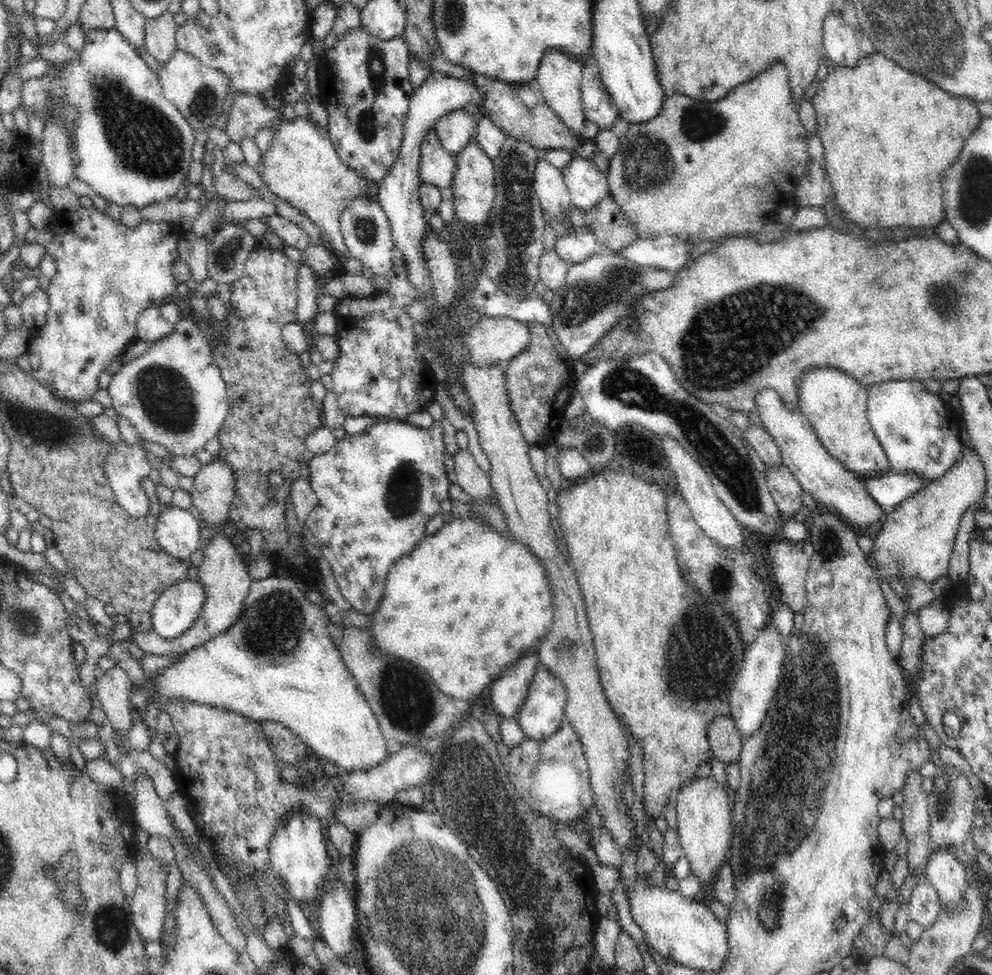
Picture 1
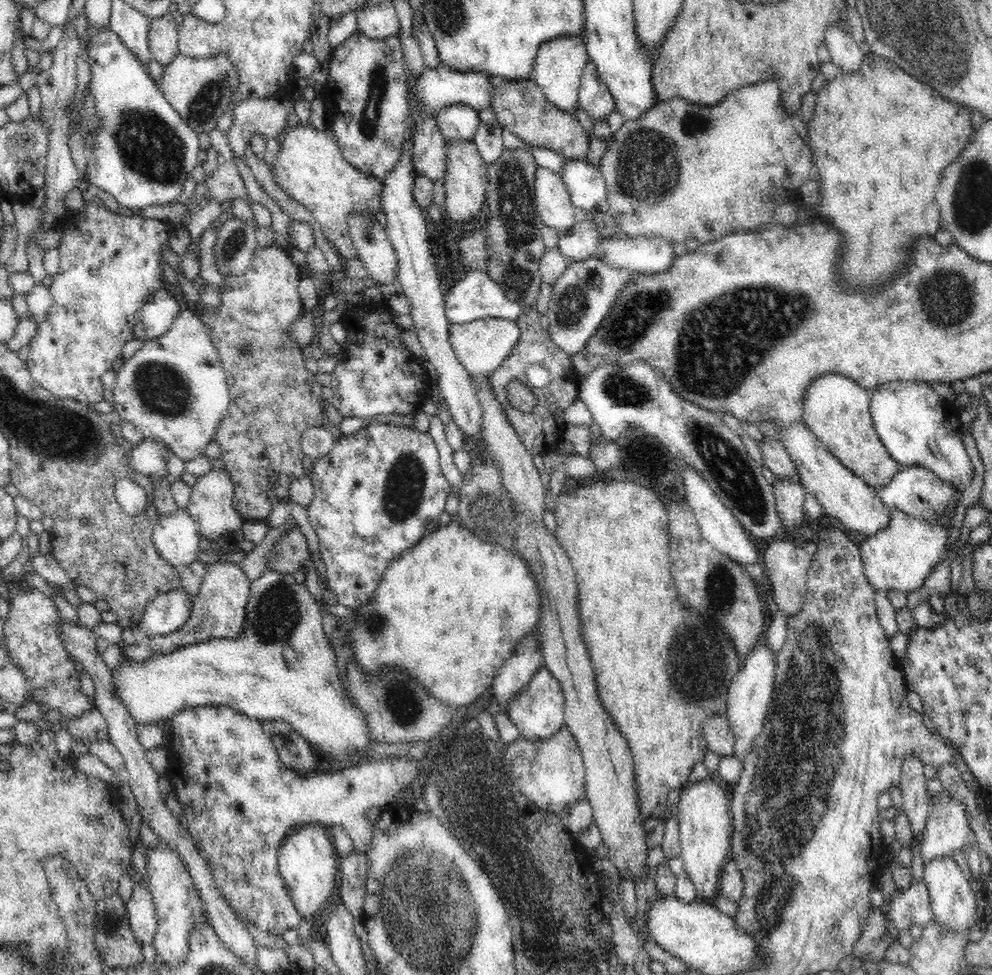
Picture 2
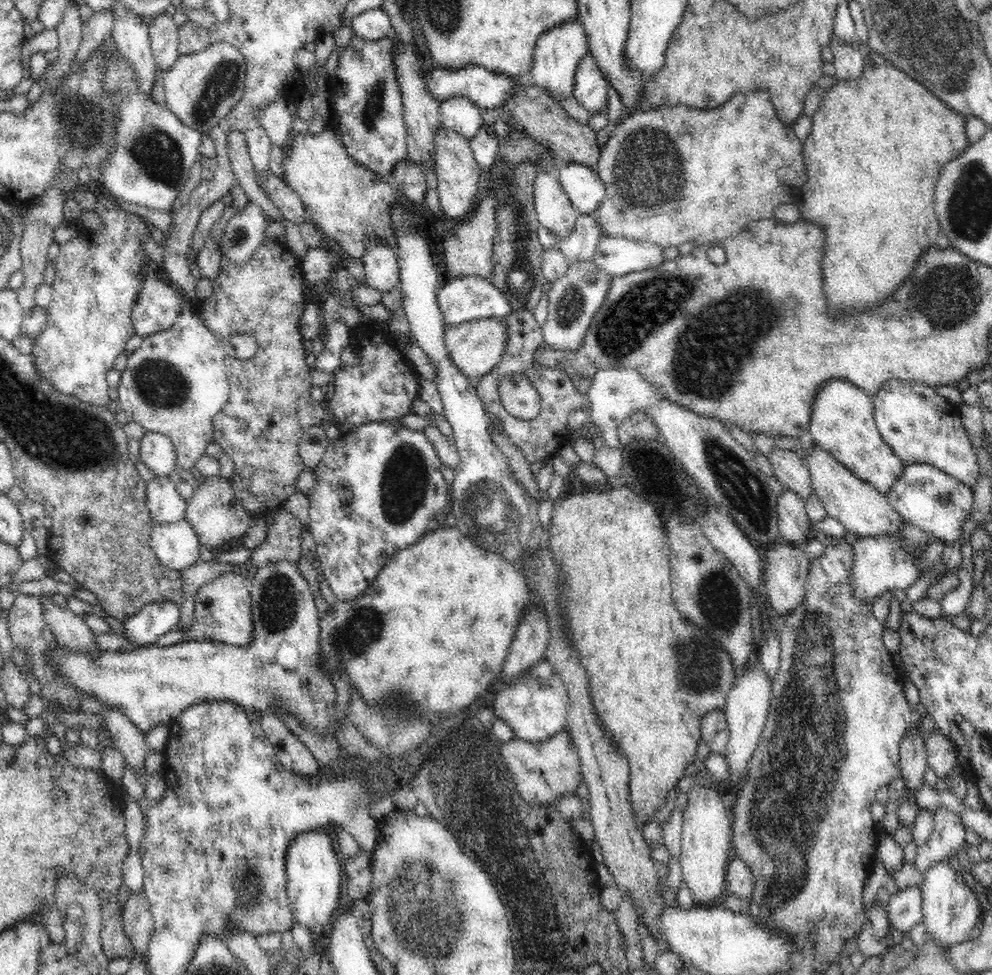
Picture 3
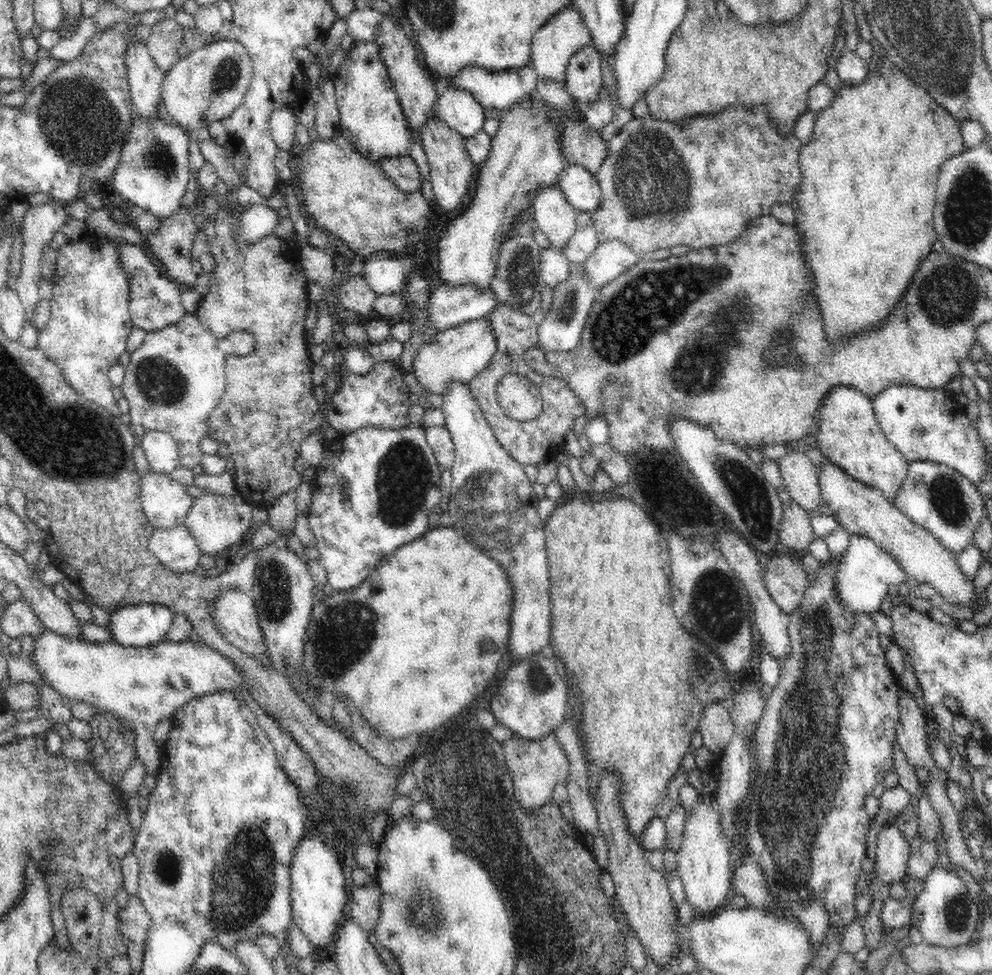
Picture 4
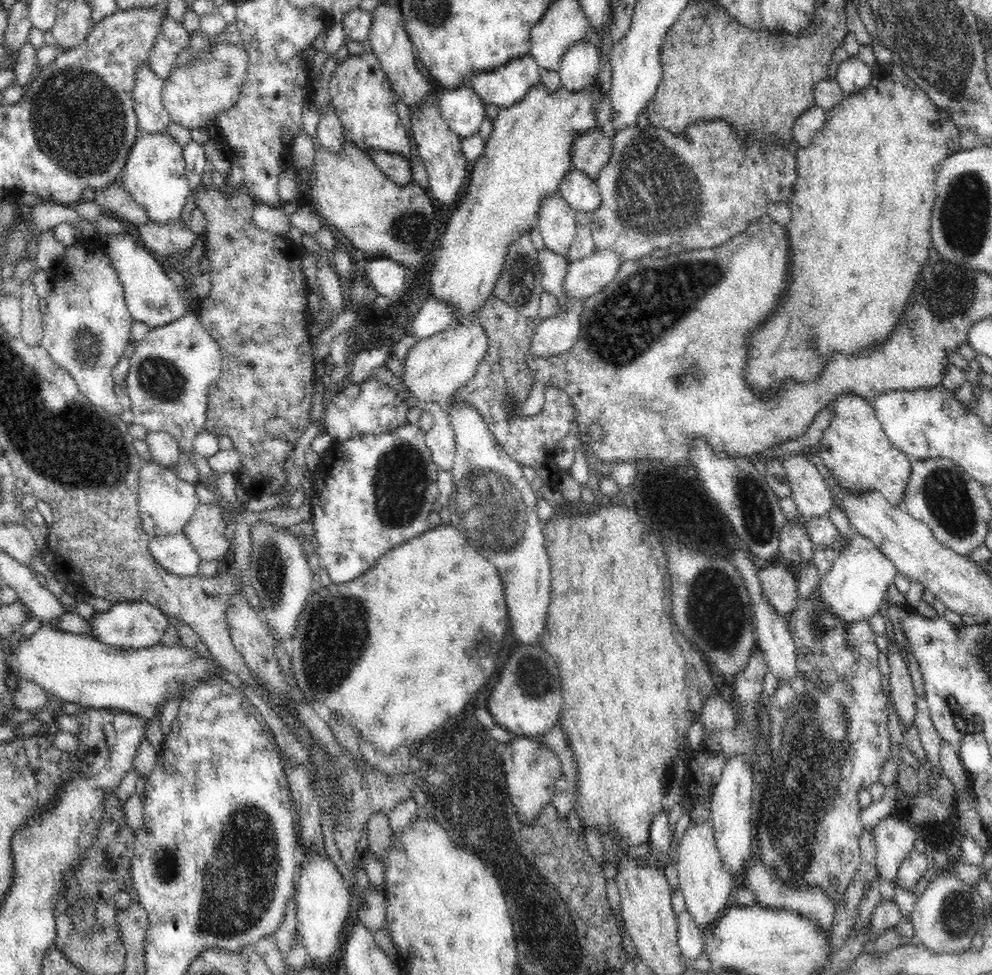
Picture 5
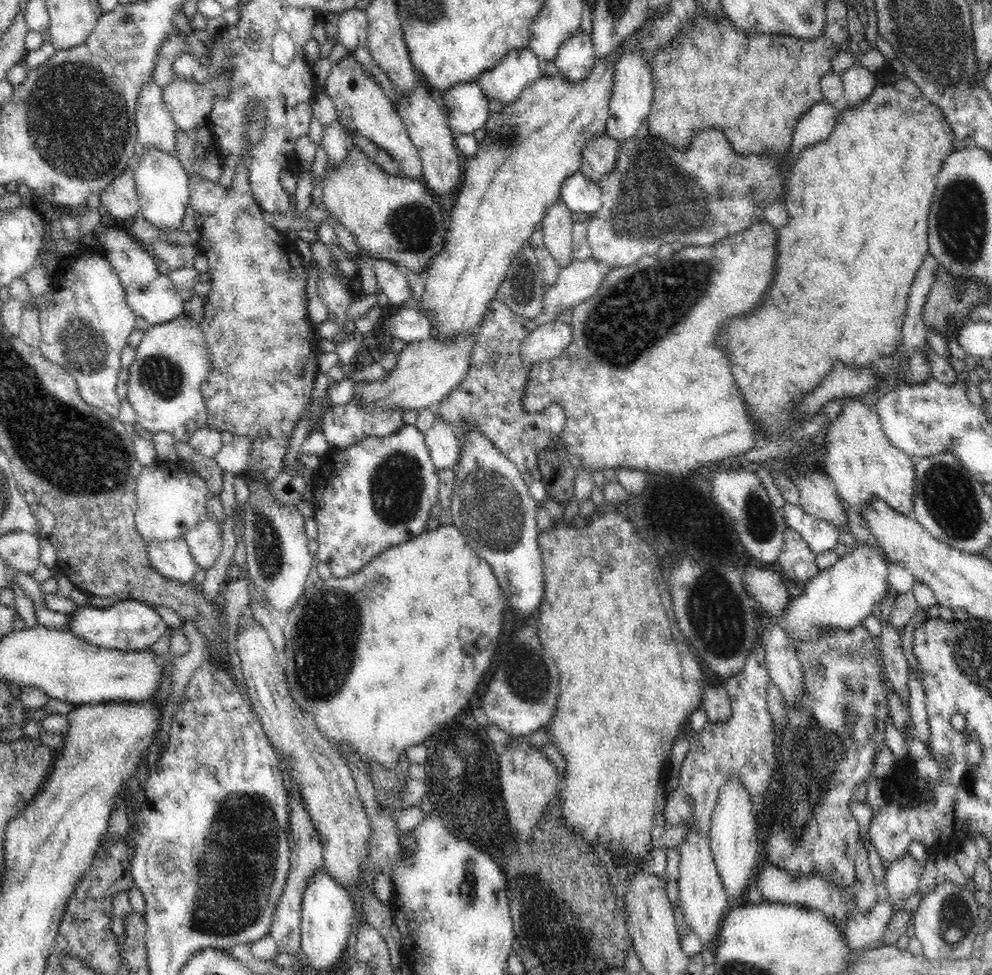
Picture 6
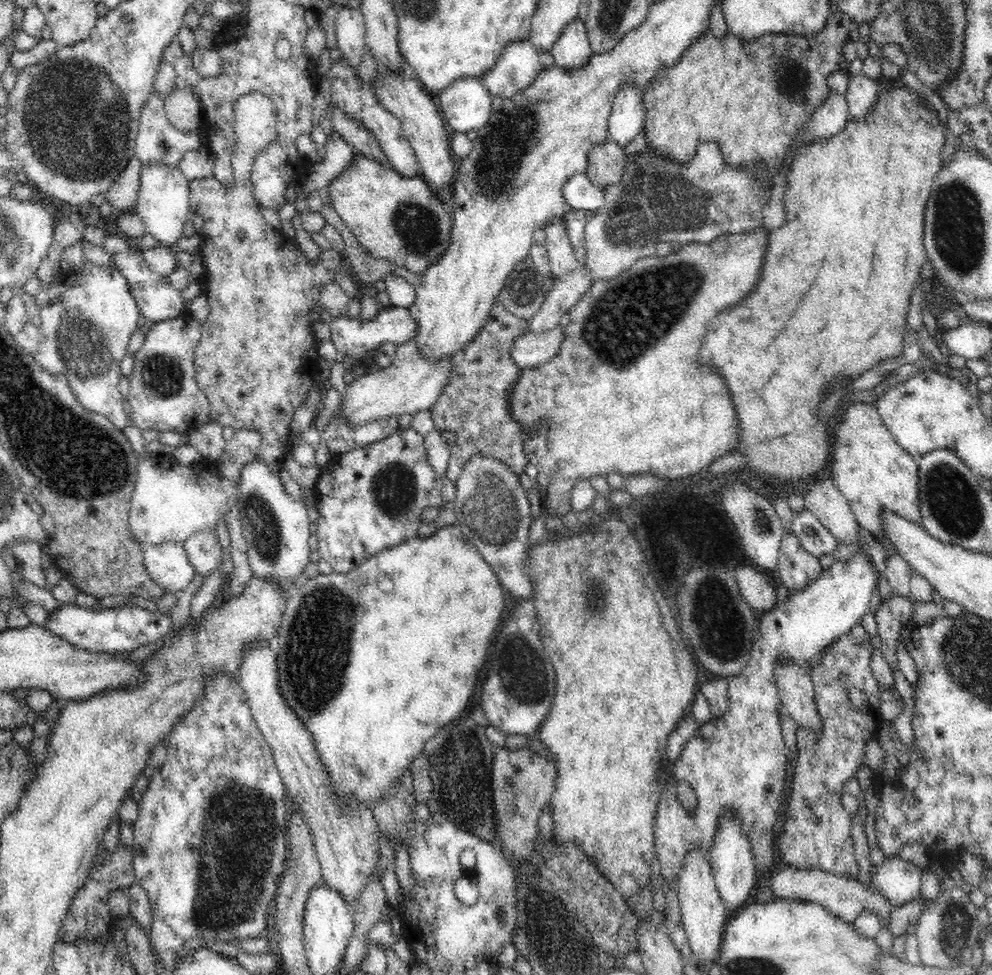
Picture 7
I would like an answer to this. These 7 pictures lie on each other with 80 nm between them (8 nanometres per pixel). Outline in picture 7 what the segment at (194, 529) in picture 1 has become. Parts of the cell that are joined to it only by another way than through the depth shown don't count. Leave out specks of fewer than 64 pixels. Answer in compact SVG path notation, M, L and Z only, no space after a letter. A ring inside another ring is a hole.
M168 541L164 544L142 545L143 563L147 572L164 589L178 593L188 587L192 582L195 568L188 560L183 543Z

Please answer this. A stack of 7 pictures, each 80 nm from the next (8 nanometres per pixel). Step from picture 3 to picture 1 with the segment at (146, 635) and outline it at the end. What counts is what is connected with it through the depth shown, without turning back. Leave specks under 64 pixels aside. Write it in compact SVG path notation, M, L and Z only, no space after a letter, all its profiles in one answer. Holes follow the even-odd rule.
M182 581L170 586L160 595L151 612L152 630L172 642L190 630L206 604L207 590L202 581Z

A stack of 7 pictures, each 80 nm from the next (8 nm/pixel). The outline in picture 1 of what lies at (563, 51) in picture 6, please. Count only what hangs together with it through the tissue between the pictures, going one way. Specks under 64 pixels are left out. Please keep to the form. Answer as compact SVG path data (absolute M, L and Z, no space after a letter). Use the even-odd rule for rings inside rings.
M588 62L583 67L581 105L586 119L594 122L599 130L610 131L614 122L620 118L595 62Z

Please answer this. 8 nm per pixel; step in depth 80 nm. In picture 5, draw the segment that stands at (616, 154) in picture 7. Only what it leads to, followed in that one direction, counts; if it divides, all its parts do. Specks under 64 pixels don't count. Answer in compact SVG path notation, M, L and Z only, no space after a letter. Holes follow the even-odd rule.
M598 127L585 129L575 134L569 150L572 151L573 168L596 180L612 156L612 137Z

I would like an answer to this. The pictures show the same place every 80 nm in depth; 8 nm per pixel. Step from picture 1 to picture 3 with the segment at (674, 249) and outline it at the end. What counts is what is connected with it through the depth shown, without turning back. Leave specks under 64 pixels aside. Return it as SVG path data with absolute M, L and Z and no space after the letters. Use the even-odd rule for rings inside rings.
M604 235L598 243L592 261L598 270L619 277L662 264L665 261L663 250L664 248L657 244Z

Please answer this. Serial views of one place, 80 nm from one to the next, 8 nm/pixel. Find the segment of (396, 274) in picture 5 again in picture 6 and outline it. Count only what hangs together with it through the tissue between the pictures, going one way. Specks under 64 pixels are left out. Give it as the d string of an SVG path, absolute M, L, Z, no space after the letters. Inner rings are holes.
M389 260L372 262L377 288L382 288L383 293L389 298L389 302L396 306L406 303L412 305L412 290L406 275L410 270Z

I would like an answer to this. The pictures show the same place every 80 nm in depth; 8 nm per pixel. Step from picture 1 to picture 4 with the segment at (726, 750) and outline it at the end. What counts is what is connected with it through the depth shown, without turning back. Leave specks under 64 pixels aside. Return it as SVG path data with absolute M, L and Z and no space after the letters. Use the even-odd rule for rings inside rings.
M724 702L708 704L700 717L699 731L703 746L718 756L722 755L734 733L732 717Z

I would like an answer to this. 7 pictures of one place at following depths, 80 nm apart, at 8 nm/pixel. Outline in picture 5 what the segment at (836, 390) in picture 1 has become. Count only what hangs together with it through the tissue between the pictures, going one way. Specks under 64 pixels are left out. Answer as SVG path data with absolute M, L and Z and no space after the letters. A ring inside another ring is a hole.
M844 393L838 395L834 410L836 414L830 426L823 431L824 438L818 445L822 461L828 470L835 472L842 485L877 490L887 497L890 504L900 506L905 486L911 476L911 461L889 443L889 438L875 415L874 407L862 396Z

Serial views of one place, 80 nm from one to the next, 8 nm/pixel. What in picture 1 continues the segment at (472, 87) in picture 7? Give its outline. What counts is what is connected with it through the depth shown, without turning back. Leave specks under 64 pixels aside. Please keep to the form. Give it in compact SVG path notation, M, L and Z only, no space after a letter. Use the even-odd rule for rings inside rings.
M472 109L454 110L436 121L434 132L444 150L454 156L470 142L477 130L476 117Z

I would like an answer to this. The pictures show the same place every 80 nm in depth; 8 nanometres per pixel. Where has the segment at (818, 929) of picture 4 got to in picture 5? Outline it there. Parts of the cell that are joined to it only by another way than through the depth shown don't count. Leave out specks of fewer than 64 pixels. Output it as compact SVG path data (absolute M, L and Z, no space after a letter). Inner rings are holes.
M754 856L751 860L749 868L743 875L743 880L740 881L739 886L746 887L748 892L752 891L753 902L760 906L778 908L778 909L788 909L794 912L800 913L802 917L808 917L808 920L817 924L817 926L826 932L832 927L832 922L834 922L834 916L836 916L836 907L833 906L832 902L829 902L828 896L824 894L821 888L808 888L808 890L791 890L789 886L781 884L774 873L760 864L760 860L756 860L757 856Z

